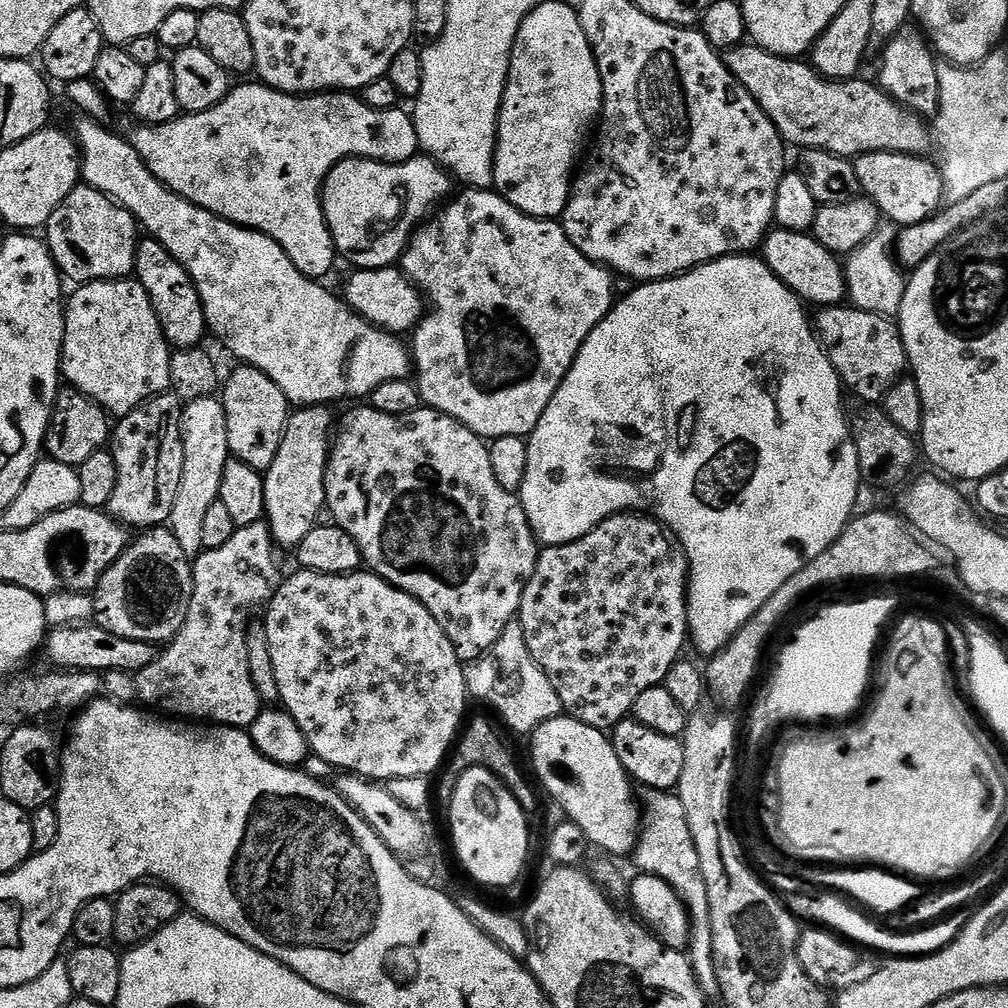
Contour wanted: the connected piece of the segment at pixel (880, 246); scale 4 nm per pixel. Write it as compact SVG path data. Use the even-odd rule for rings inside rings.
M881 226L862 246L847 253L843 261L844 281L848 284L847 299L851 307L861 308L870 314L889 318L899 317L906 287L906 276L896 263L894 245L897 233L891 227ZM891 230L893 232L891 232ZM848 260L848 261L847 261Z

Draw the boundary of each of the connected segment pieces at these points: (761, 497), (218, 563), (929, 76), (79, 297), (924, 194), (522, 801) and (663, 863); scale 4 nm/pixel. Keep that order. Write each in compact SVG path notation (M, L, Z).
M752 254L727 256L697 268L691 268L669 280L654 280L633 287L629 296L615 301L611 310L586 338L582 350L574 358L562 386L550 398L550 406L538 418L538 426L527 437L528 461L526 478L519 490L520 504L526 510L532 532L541 545L569 544L594 530L608 516L619 512L647 514L660 521L674 537L688 560L688 634L691 647L711 658L728 643L822 550L826 550L842 534L854 513L856 499L862 489L858 466L858 450L848 429L845 397L840 397L840 375L820 344L813 317L805 301L794 295L769 269L763 259Z
M259 520L250 526L237 528L234 538L230 538L230 542L226 542L224 545L218 546L217 548L205 548L199 556L195 557L194 563L192 564L192 597L190 598L190 610L186 614L186 622L182 626L182 630L170 641L167 647L157 655L156 660L150 662L150 666L146 666L146 670L135 673L136 692L140 695L141 702L139 701L139 703L141 705L147 706L149 709L155 710L165 717L179 718L184 722L207 722L212 726L242 728L245 730L251 729L252 723L256 721L258 714L262 710L262 701L258 690L254 690L254 682L250 682L250 662L246 655L246 634L248 633L248 625L253 623L255 617L252 615L254 615L256 611L259 613L261 610L267 609L269 602L272 600L272 596L280 589L282 575L280 576L280 560L276 555L278 555L278 549L275 540L272 539L272 532L268 529L267 523L265 523L264 520Z
M916 26L900 28L898 34L894 34L890 42L884 45L879 56L880 77L878 77L878 83L880 87L917 116L935 117L940 111L938 70L941 65L934 55L934 49L927 35Z
M135 278L96 280L93 284L79 285L75 291L73 296L71 293L67 297L64 313L64 349L60 359L63 379L98 402L98 406L102 406L112 418L130 414L153 396L167 393L172 387L170 362L173 349L164 336L158 314L140 281Z
M871 152L855 157L860 191L876 203L881 217L900 228L909 228L935 216L945 203L944 179L939 167L924 156L907 156L901 152Z
M480 716L477 720L470 720L467 721L463 731L459 733L458 739L454 744L454 751L451 753L446 767L439 777L441 780L440 788L438 784L438 796L440 792L440 796L444 799L444 802L451 801L452 790L456 787L456 783L461 774L471 768L485 768L495 774L512 791L514 798L522 806L525 814L532 814L532 811L536 808L536 796L532 793L532 788L528 785L528 780L524 777L524 772L520 769L520 764L516 761L515 754L508 749L507 742L496 733L495 726L486 717Z
M663 788L643 789L642 827L640 837L636 839L635 856L641 873L665 880L688 908L688 917L692 923L686 949L688 961L692 963L696 981L704 991L705 997L719 997L718 970L714 966L714 934L710 920L710 894L706 894L706 878L702 878L702 862L698 862L698 846L694 846L694 834L690 834L686 806L682 806L680 797L675 791Z

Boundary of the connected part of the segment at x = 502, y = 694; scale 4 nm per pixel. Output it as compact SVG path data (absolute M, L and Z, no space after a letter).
M518 622L507 624L494 646L486 654L482 654L478 659L471 661L464 669L466 686L469 697L473 701L481 700L484 704L489 704L510 727L516 732L531 734L538 726L550 722L555 716L561 715L560 699L558 693L554 691L554 686L550 686L550 678L542 674L542 666L530 658L530 650L526 650L526 634Z

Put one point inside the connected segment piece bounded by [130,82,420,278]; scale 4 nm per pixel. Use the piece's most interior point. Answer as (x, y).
(259, 159)

